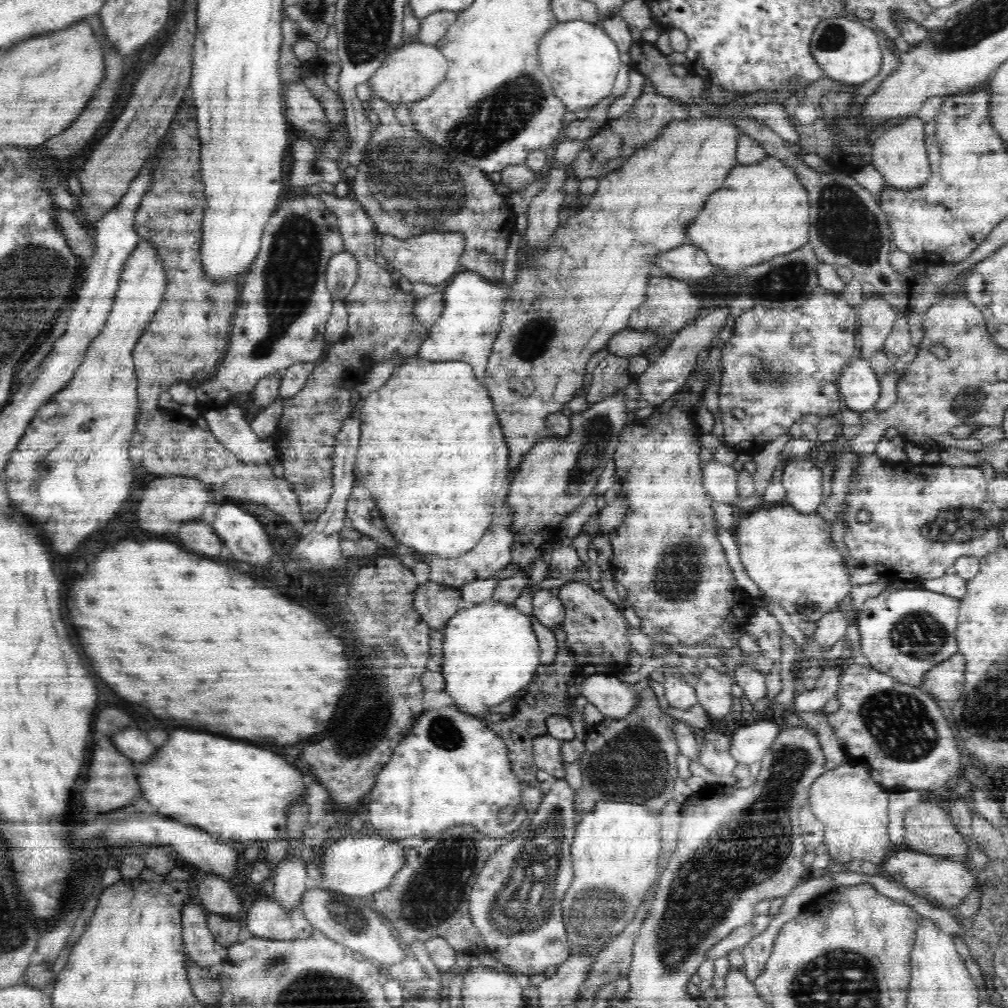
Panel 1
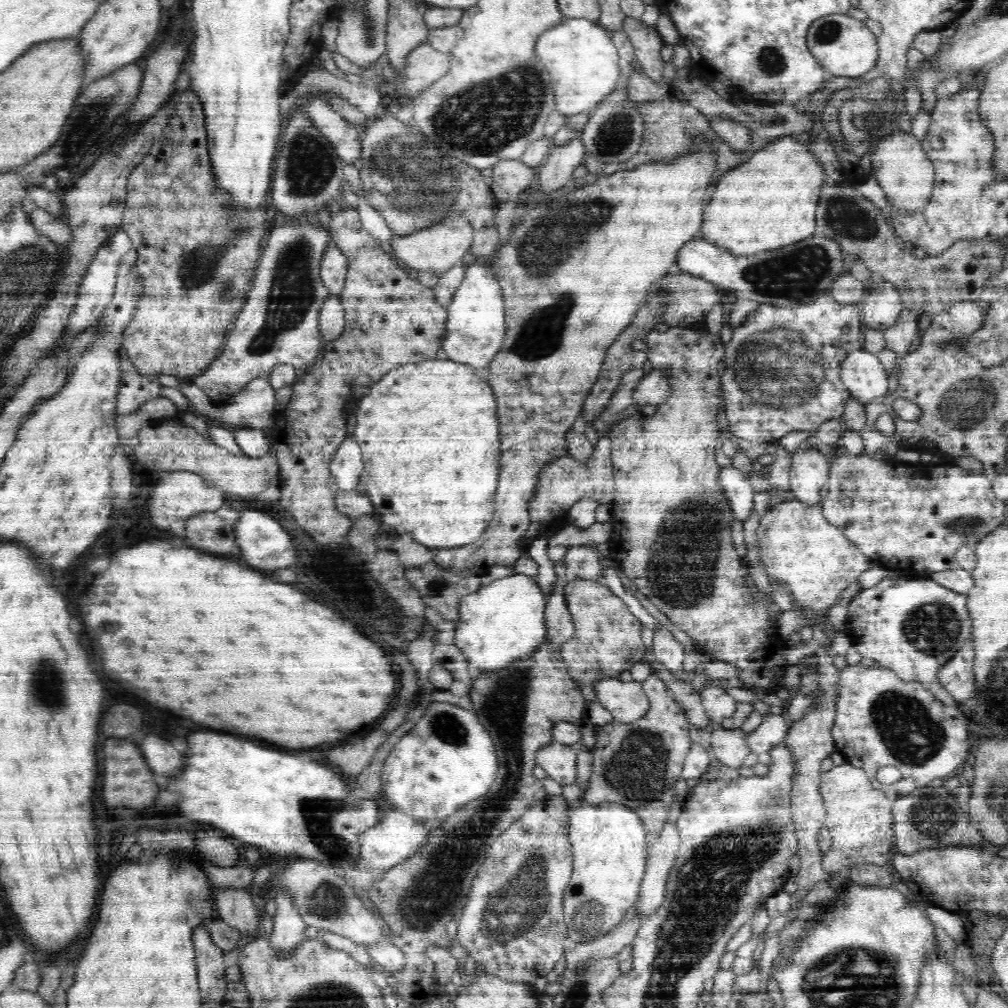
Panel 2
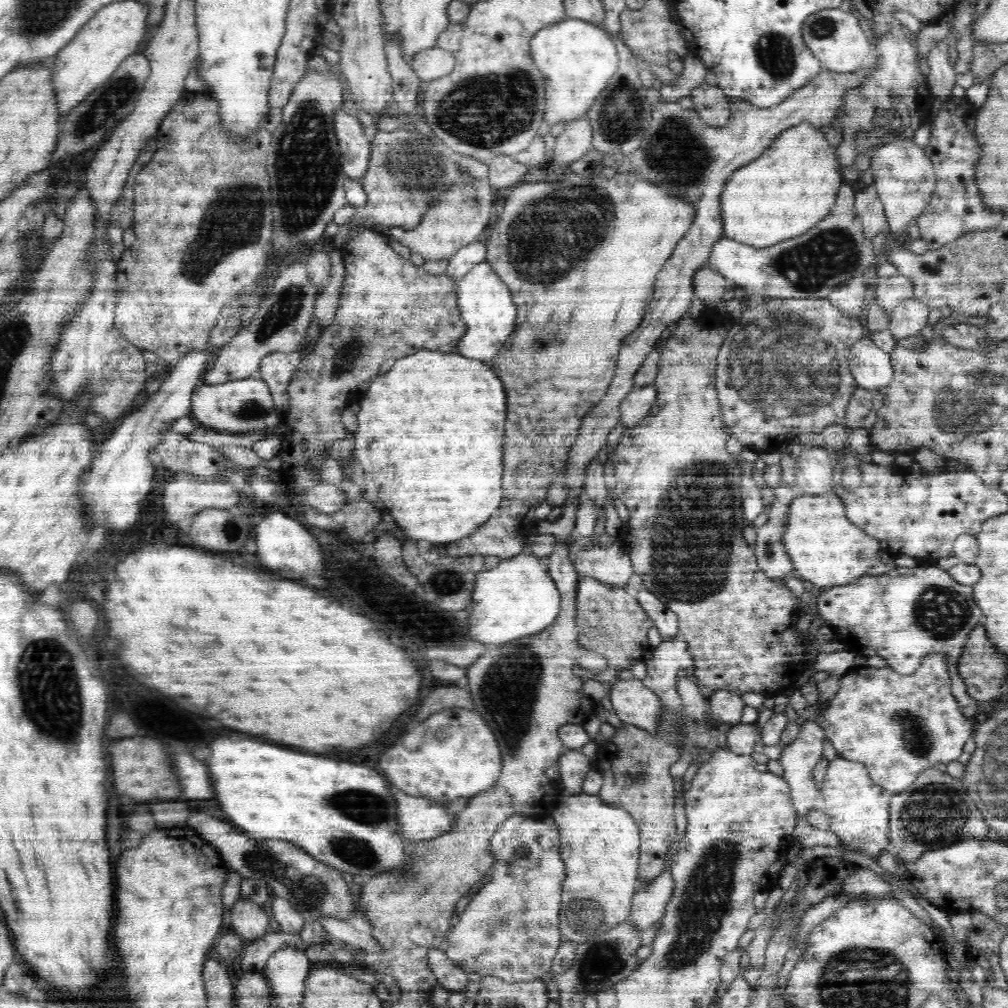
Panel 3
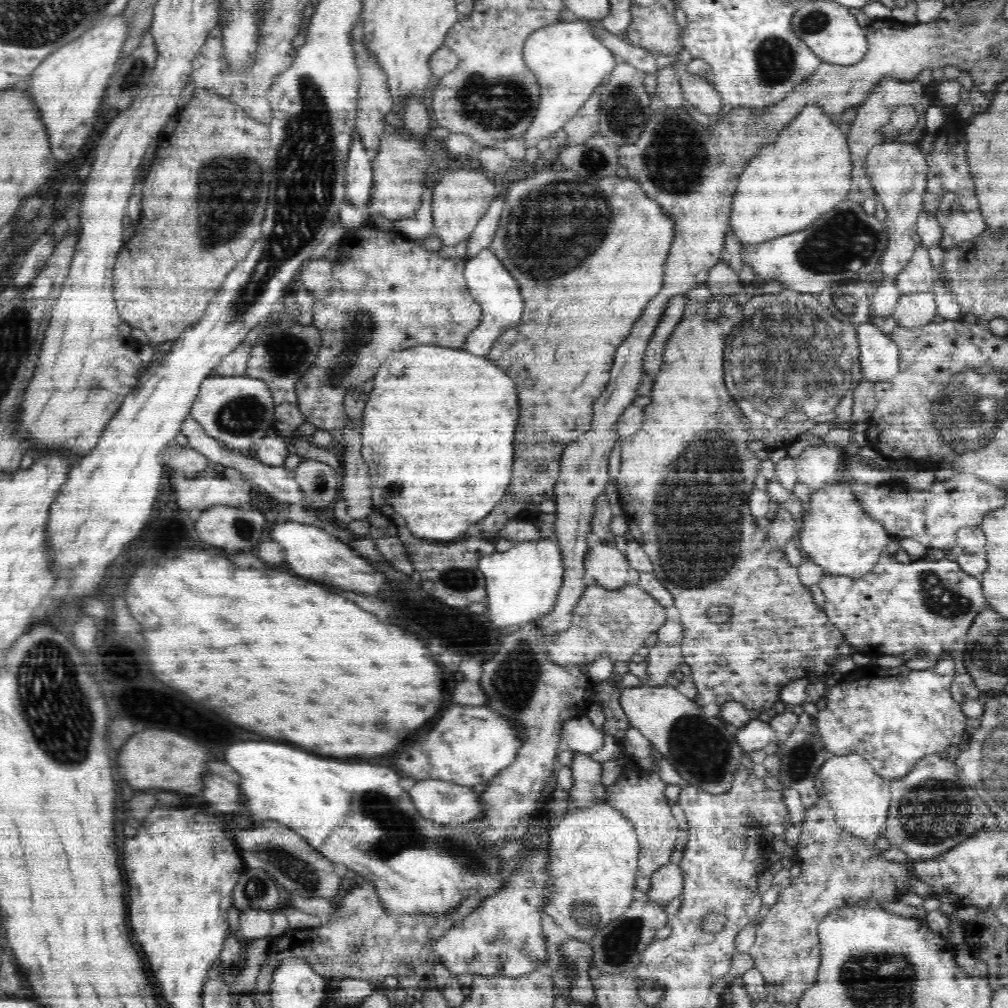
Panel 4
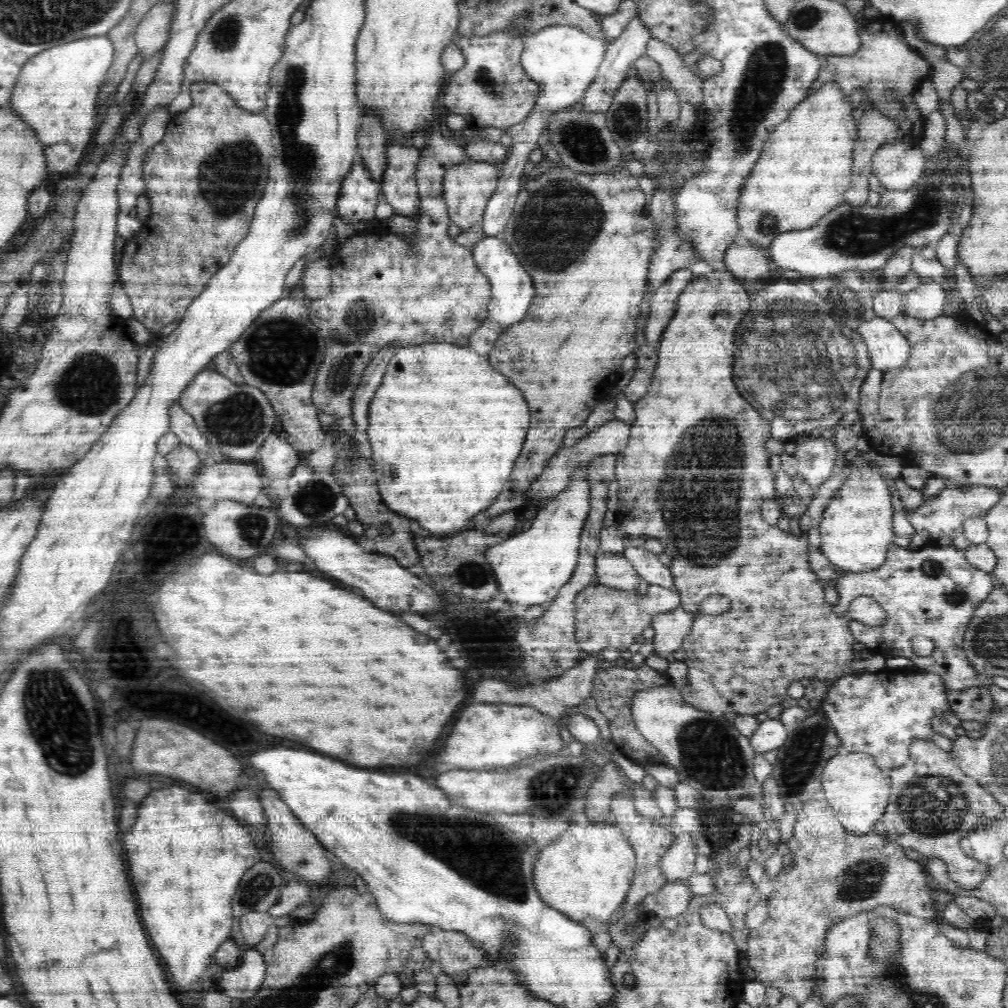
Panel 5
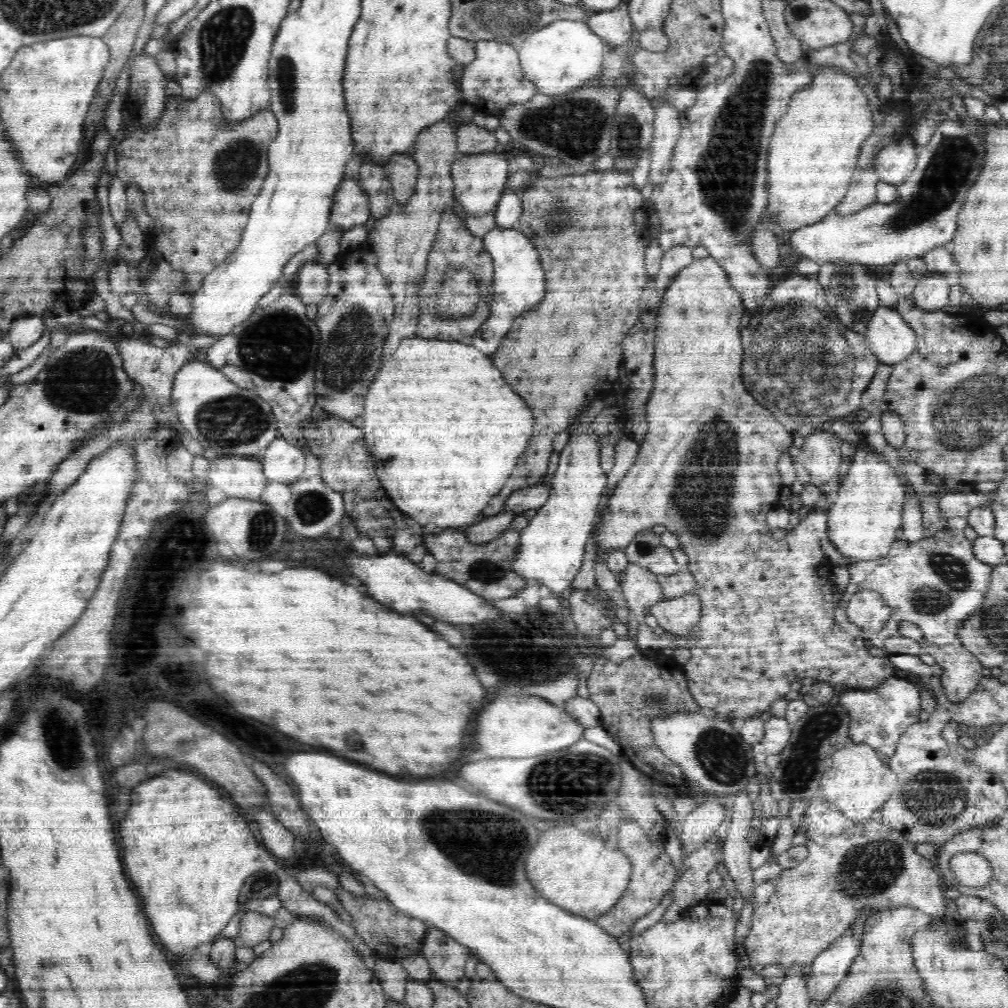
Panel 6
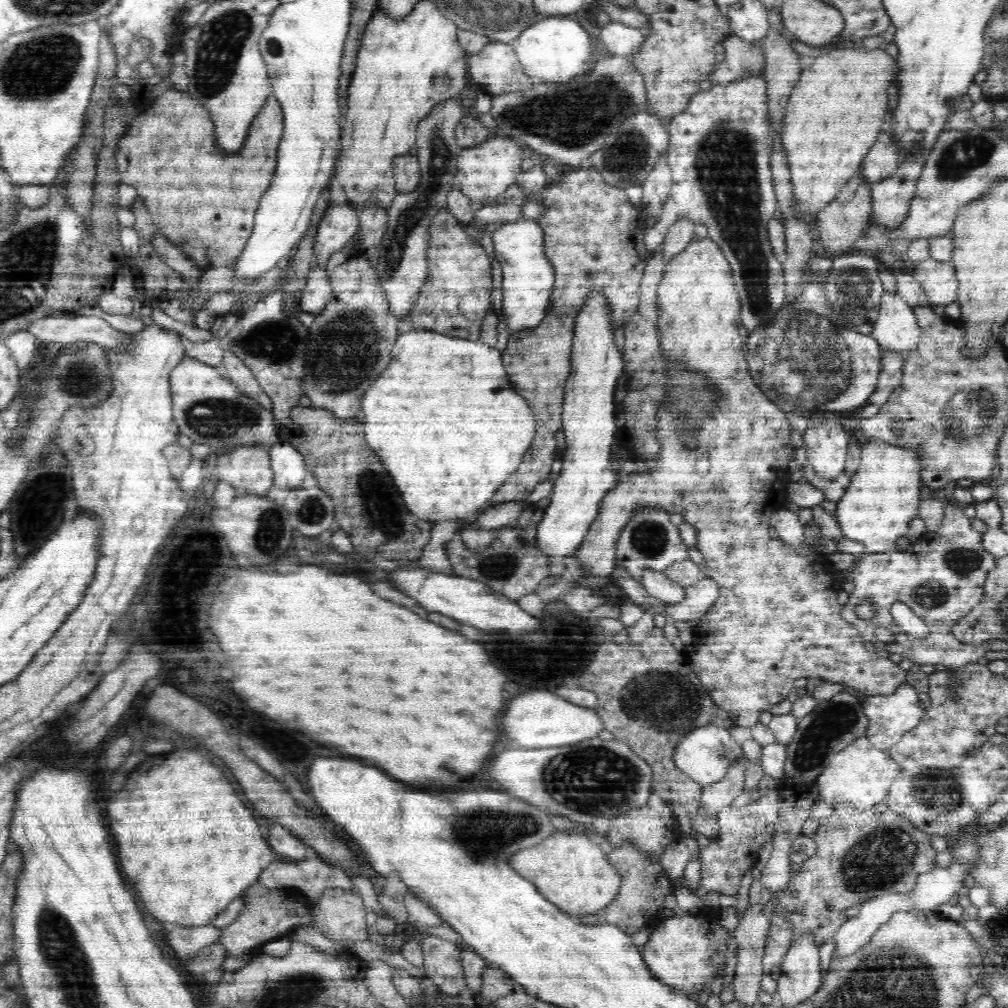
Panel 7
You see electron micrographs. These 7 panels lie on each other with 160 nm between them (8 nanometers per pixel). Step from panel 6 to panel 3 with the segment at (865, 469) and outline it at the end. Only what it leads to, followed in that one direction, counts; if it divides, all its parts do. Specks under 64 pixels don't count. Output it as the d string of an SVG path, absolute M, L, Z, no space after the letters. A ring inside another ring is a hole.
M833 490L819 495L798 493L788 507L781 543L792 561L797 577L817 594L858 580L884 559L879 542L852 524L845 517L844 507L842 499Z

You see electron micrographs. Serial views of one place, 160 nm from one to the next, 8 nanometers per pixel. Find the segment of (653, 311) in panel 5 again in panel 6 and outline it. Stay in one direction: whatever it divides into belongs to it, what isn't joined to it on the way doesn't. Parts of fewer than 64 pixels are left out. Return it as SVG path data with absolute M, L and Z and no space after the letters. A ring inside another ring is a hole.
M678 244L678 246L674 246L668 252L663 252L658 278L654 278L656 280L655 287L658 290L658 296L662 297L662 294L666 292L666 288L668 288L668 284L672 284L672 280L676 278L679 270L684 270L684 266L687 266L694 260L691 250L692 248Z

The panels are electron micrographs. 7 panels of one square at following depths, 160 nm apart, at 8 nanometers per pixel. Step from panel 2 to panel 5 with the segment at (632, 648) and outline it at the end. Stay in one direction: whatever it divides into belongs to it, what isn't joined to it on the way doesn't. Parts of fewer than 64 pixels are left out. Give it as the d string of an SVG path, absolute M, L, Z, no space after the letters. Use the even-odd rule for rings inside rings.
M597 583L584 588L575 600L574 638L584 655L599 654L604 648L626 650L646 628L653 626L653 617L680 607L680 597L672 589L644 585L642 590L616 590Z

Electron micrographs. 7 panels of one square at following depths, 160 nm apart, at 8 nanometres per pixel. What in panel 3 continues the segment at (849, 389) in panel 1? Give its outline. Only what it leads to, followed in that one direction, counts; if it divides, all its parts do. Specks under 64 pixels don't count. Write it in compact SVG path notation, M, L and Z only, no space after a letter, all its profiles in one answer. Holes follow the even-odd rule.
M869 336L853 342L850 361L850 374L857 387L877 392L892 383L894 368L891 355L882 351Z

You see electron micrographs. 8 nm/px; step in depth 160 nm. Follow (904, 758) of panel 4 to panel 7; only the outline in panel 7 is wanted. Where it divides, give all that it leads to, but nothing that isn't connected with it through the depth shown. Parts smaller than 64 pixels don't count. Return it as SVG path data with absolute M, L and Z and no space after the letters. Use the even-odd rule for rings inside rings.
M908 683L900 685L892 694L884 696L865 696L861 701L864 716L869 720L865 737L878 750L888 751L908 730L918 726L921 718L925 715L925 710L920 707L918 691Z

